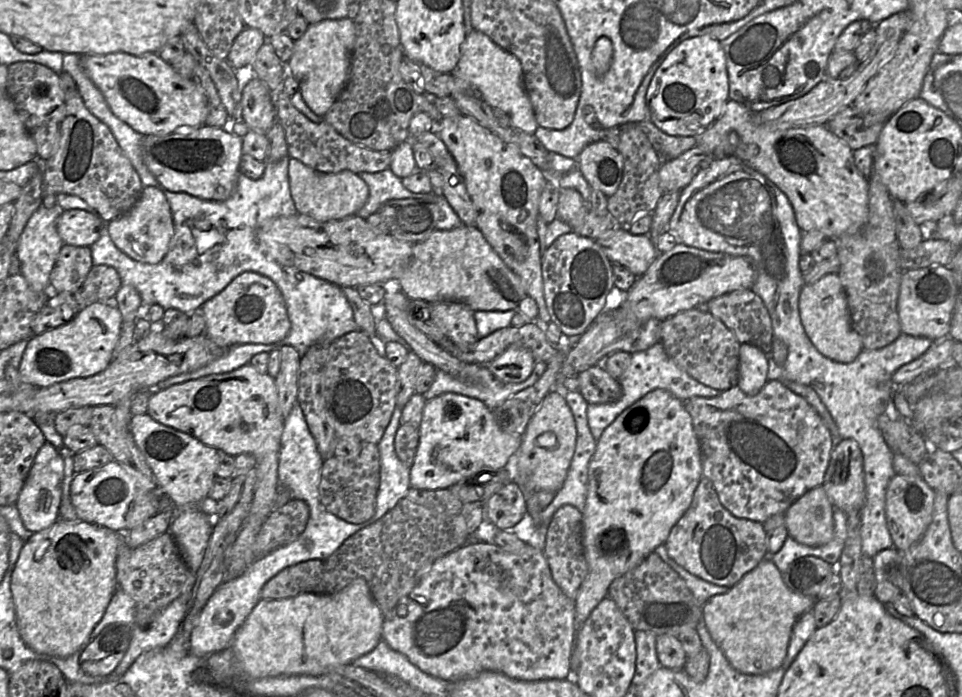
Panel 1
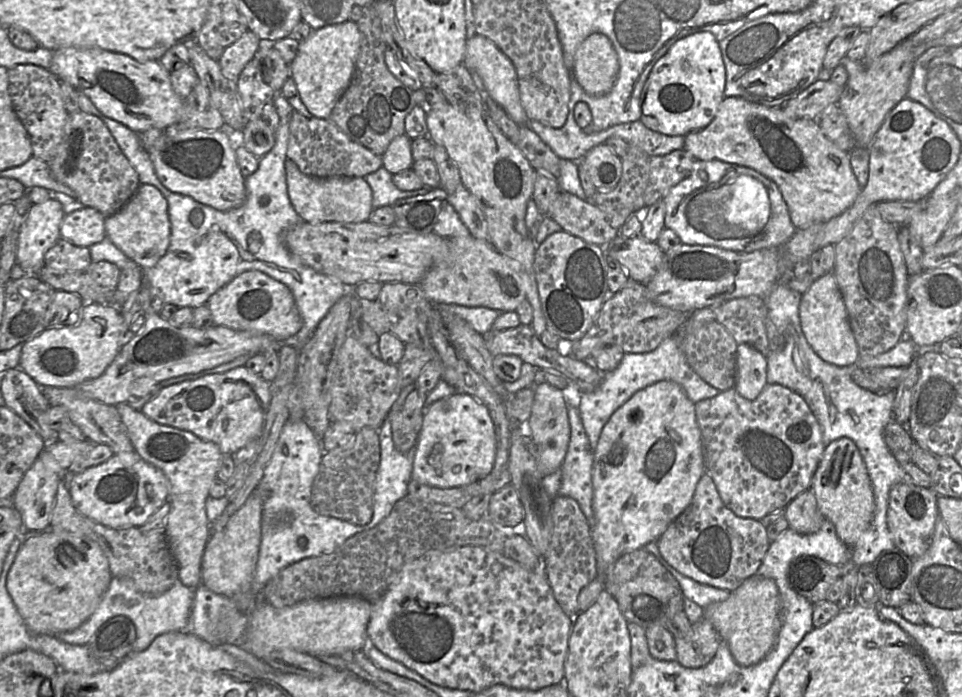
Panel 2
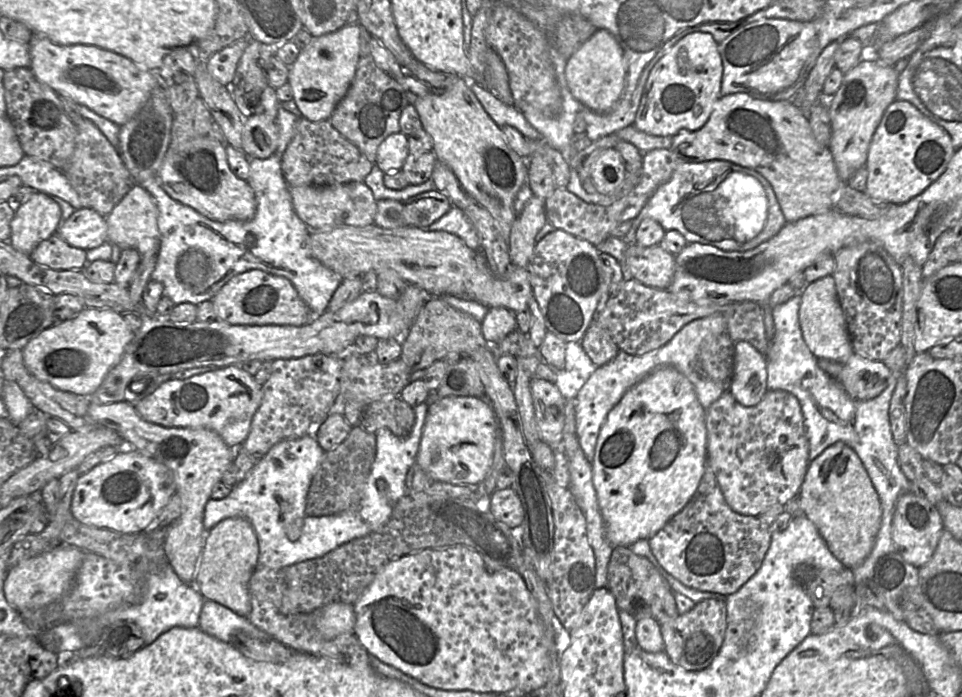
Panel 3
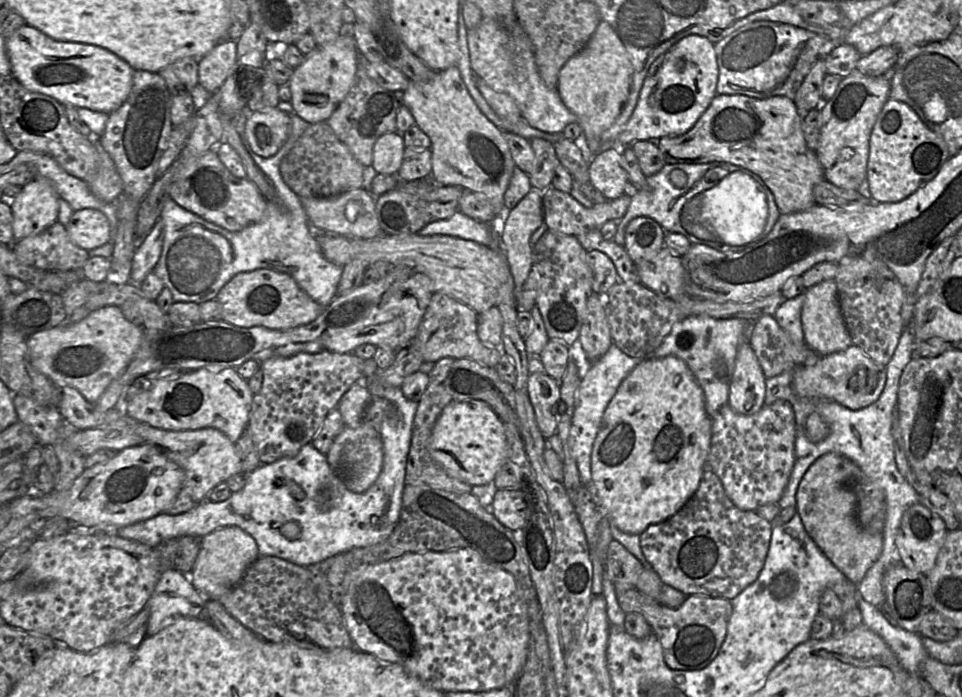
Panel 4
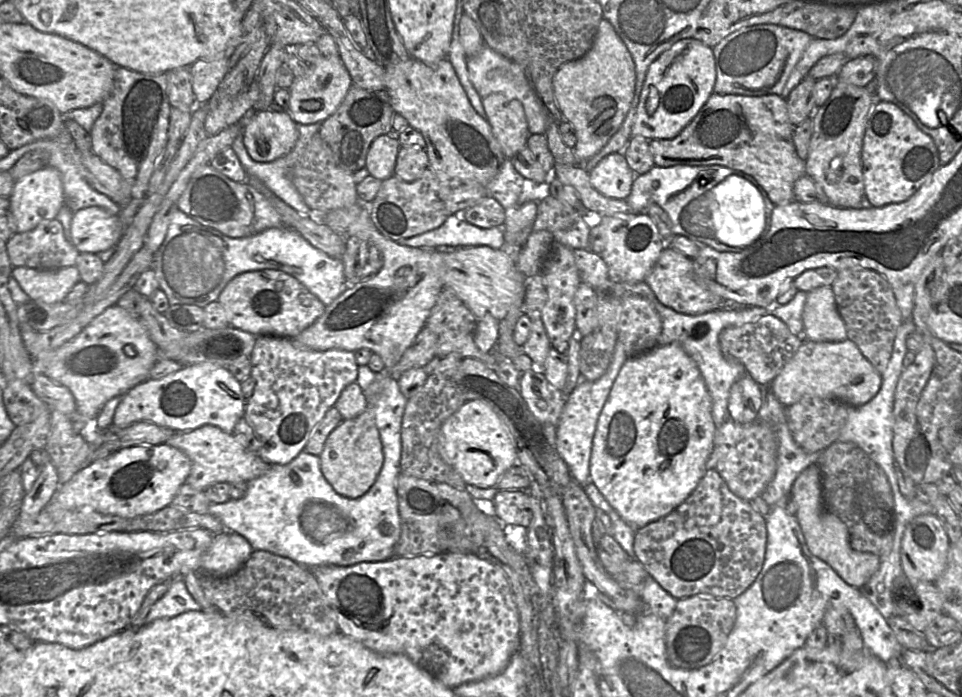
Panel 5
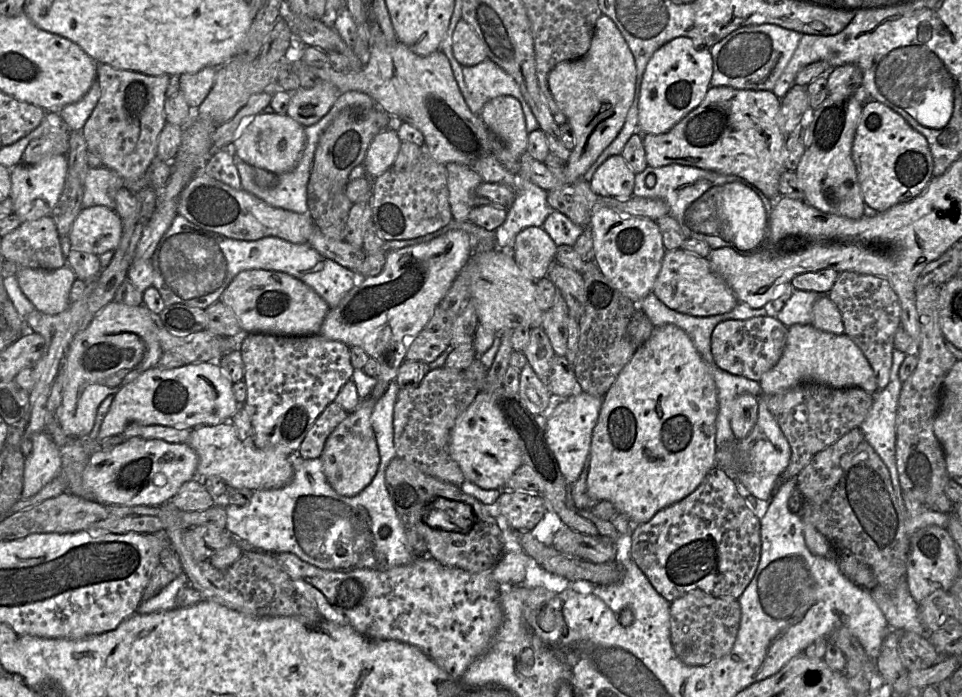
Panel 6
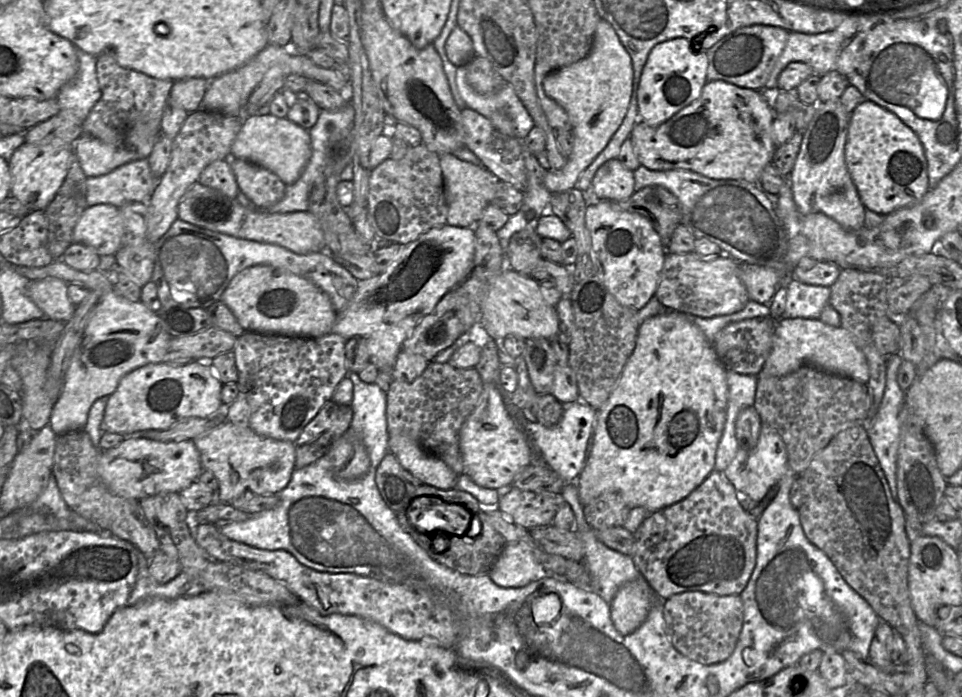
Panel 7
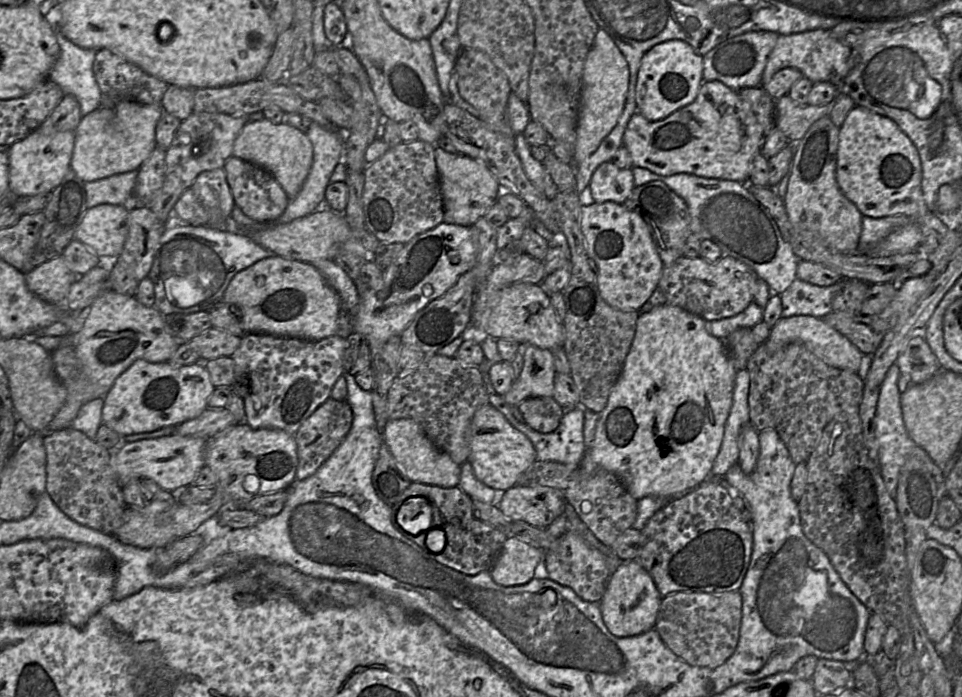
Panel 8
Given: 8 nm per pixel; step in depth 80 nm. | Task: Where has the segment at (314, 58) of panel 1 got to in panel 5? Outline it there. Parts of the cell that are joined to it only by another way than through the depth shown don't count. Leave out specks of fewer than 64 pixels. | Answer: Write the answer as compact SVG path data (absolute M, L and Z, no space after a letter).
M322 55L315 63L309 65L308 71L303 76L294 78L289 88L288 112L297 125L322 124L337 110L352 85L349 72L340 56L325 57Z

